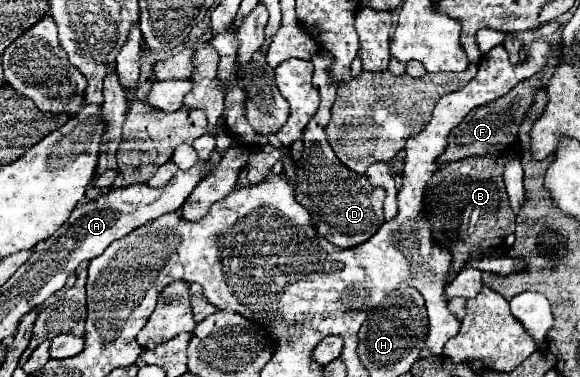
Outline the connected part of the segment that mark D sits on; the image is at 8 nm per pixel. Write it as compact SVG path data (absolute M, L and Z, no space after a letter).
M322 51L322 53L316 53L312 57L312 63L314 63L314 87L320 91L320 107L318 107L316 115L312 117L310 125L304 131L304 153L302 153L302 161L296 163L296 171L298 171L298 177L300 177L300 181L296 185L296 201L300 201L310 211L312 221L314 221L318 233L324 239L328 239L336 247L346 249L346 247L354 247L354 245L360 245L366 239L370 239L380 229L380 225L384 223L384 209L382 209L384 189L382 187L372 187L364 175L352 173L346 165L342 165L338 161L332 147L328 145L328 135L326 135L324 129L330 121L330 107L332 107L334 97L336 97L336 79L330 75L332 57L326 51Z

